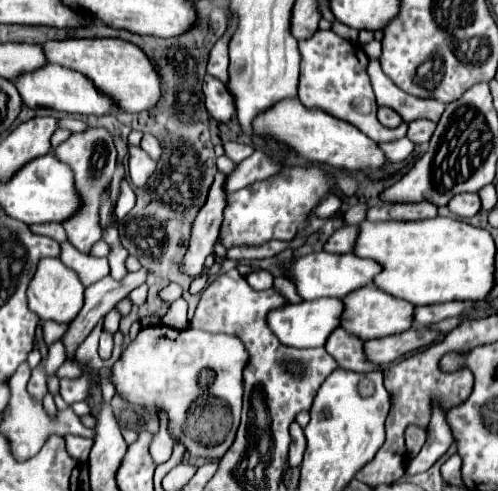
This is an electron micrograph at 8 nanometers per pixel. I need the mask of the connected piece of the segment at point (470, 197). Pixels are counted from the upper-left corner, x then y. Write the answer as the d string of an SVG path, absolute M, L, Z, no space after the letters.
M476 193L454 195L448 203L448 209L458 217L472 217L480 211L480 197Z

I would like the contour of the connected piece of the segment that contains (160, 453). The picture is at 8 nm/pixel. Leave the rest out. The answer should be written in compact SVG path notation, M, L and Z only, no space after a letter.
M160 413L160 431L154 433L150 441L150 455L156 463L164 463L170 459L170 437L168 437L167 419L164 413Z

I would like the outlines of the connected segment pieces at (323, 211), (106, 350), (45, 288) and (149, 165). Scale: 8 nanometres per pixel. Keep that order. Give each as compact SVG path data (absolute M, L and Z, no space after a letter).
M328 195L318 207L316 207L316 217L320 217L320 219L328 219L328 217L332 217L338 209L340 209L340 197L338 195Z
M102 331L102 335L100 335L100 347L98 347L98 353L100 353L100 357L102 359L108 359L110 355L112 355L112 335L110 335L110 331Z
M44 257L40 259L34 277L30 279L28 285L28 307L42 319L42 321L56 321L56 323L70 323L80 307L82 307L82 291L84 285L80 283L80 277L76 271L72 271L70 267L66 267L60 257Z
M128 145L128 171L132 177L132 183L138 187L144 187L152 173L156 171L156 163L148 157L148 153L142 151L142 147Z

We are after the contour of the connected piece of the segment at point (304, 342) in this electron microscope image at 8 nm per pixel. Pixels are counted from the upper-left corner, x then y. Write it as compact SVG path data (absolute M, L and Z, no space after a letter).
M314 299L302 303L286 303L276 311L268 313L268 327L276 333L280 343L288 347L324 347L328 335L340 325L344 307L340 299Z

